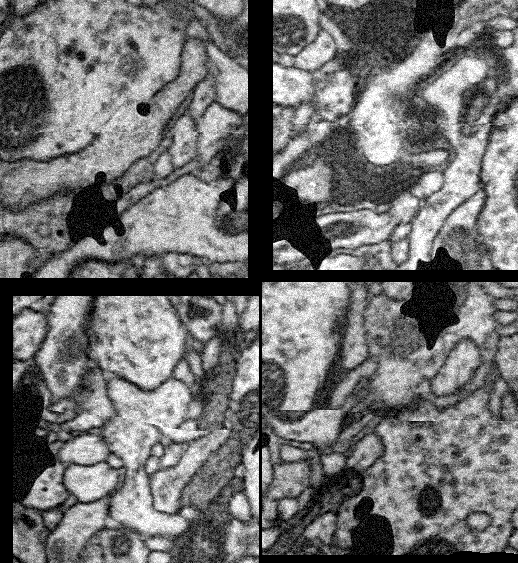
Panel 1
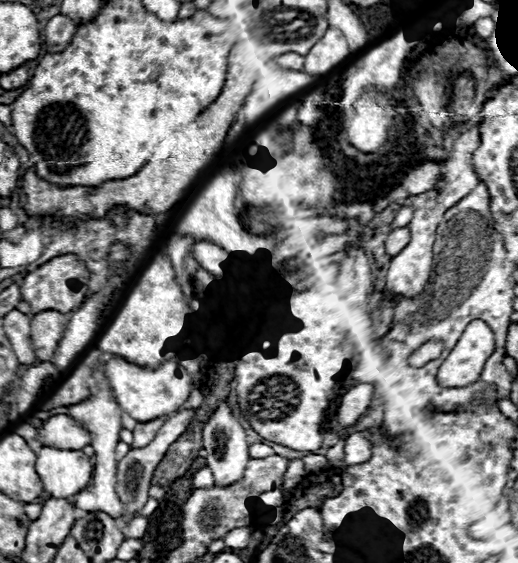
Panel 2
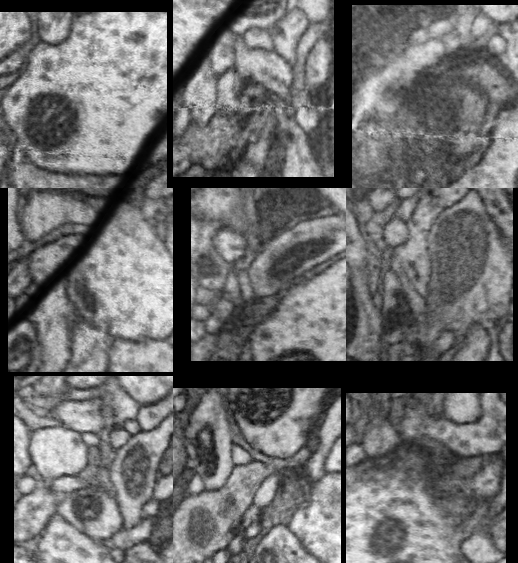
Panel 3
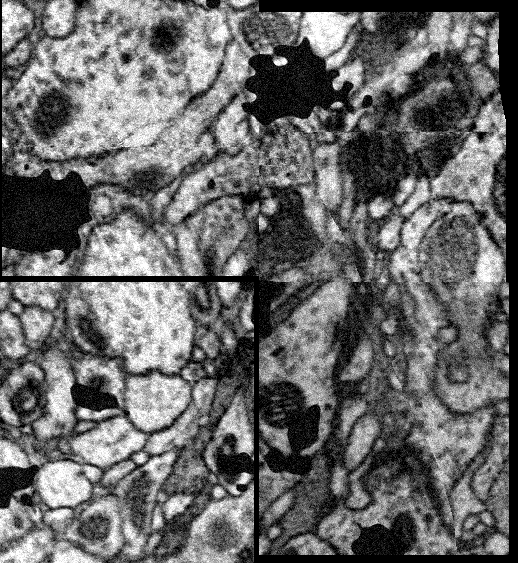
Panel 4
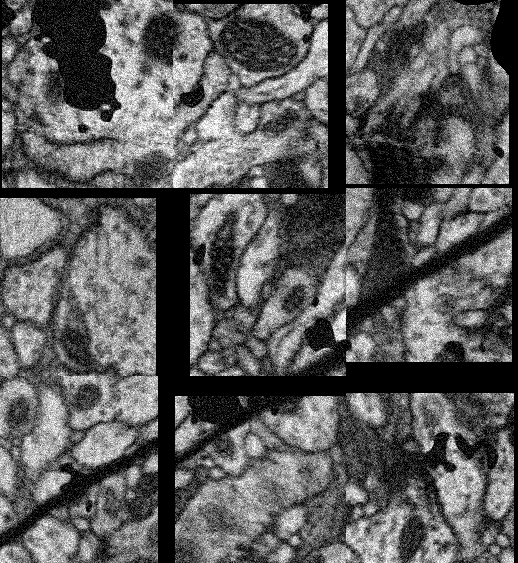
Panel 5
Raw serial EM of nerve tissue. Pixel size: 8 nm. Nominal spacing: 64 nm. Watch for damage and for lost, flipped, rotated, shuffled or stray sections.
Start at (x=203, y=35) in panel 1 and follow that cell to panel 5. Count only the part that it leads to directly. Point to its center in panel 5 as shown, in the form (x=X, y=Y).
(x=263, y=41)

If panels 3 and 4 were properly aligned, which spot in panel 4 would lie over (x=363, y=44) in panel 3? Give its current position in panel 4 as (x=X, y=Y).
(x=359, y=58)

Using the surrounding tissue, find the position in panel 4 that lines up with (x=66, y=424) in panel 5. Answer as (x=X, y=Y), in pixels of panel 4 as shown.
(x=74, y=412)

